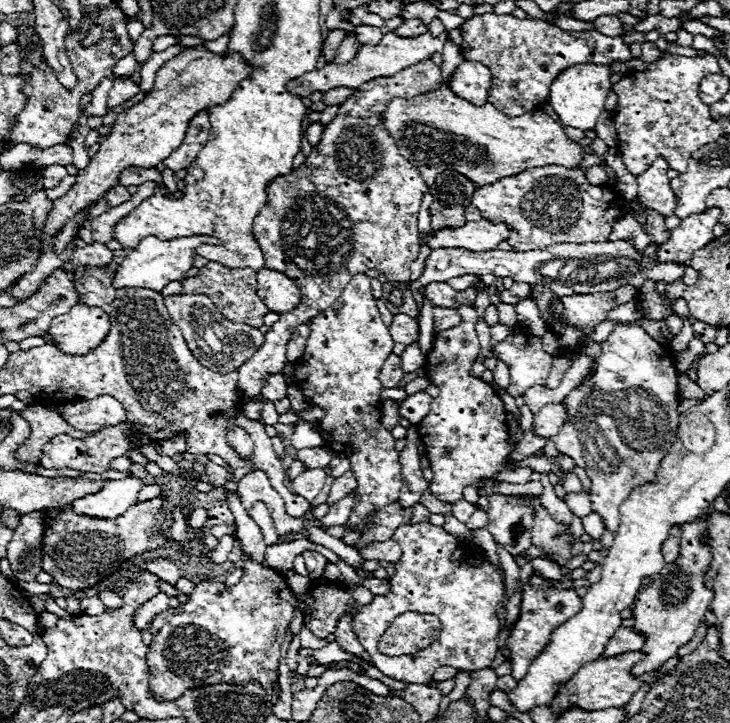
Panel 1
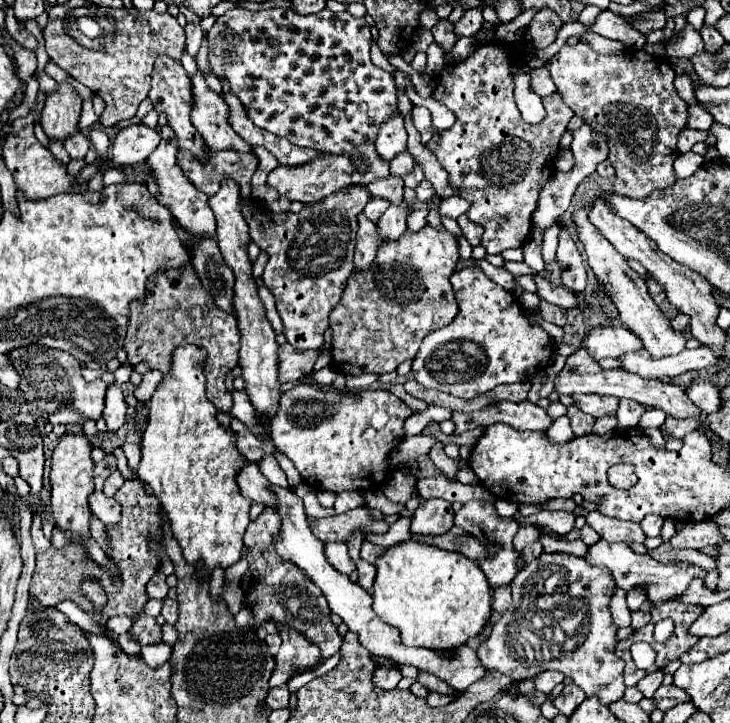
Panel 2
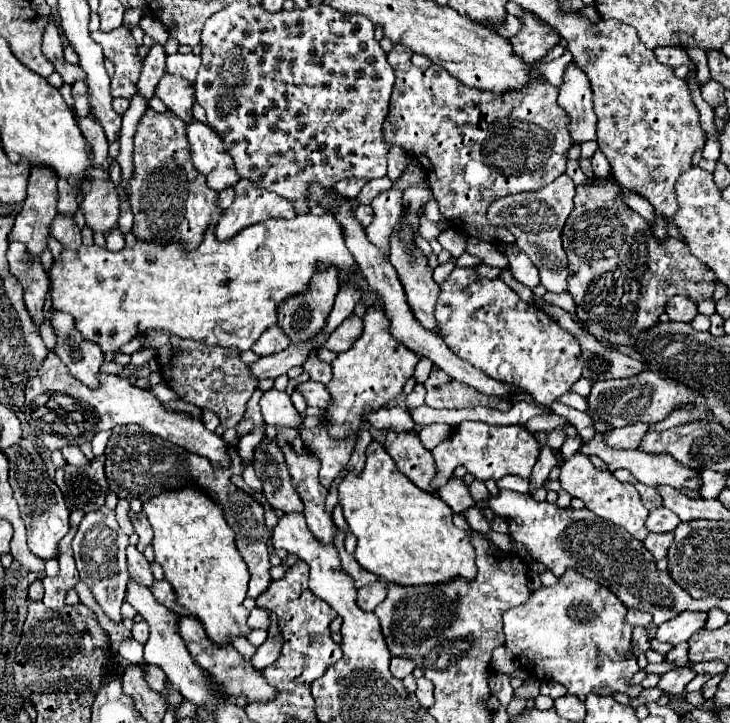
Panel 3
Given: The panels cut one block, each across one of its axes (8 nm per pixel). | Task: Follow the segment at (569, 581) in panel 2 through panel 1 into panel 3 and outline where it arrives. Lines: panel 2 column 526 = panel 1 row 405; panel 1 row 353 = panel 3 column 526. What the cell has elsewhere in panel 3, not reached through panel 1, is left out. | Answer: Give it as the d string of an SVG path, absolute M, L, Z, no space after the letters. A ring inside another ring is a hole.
M568 568L556 586L542 586L524 604L504 612L504 646L530 676L564 684L568 694L580 700L588 694L632 694L634 688L628 686L628 680L640 668L632 654L634 628L626 624L624 616L626 608L614 592Z

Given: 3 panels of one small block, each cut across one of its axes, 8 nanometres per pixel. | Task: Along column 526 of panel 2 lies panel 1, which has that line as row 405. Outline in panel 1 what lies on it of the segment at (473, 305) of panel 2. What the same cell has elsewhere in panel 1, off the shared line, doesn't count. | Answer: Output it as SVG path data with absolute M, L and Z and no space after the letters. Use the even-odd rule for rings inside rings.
M360 272L352 276L348 286L332 308L310 320L310 336L304 354L294 364L294 384L308 402L326 410L318 432L330 448L352 462L358 480L360 504L354 508L348 524L356 526L370 512L392 504L400 496L400 462L394 450L392 434L380 422L380 368L392 354L394 342L384 326L372 296L370 278Z

